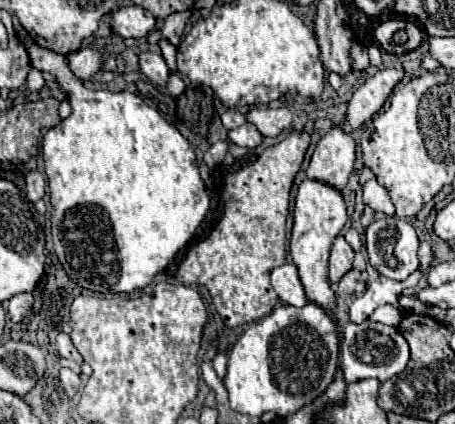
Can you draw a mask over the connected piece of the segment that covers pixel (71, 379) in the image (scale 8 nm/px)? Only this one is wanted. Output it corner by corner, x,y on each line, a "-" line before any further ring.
60,368
60,384
62,384
64,392
72,398
80,388
80,376
74,374
70,368

